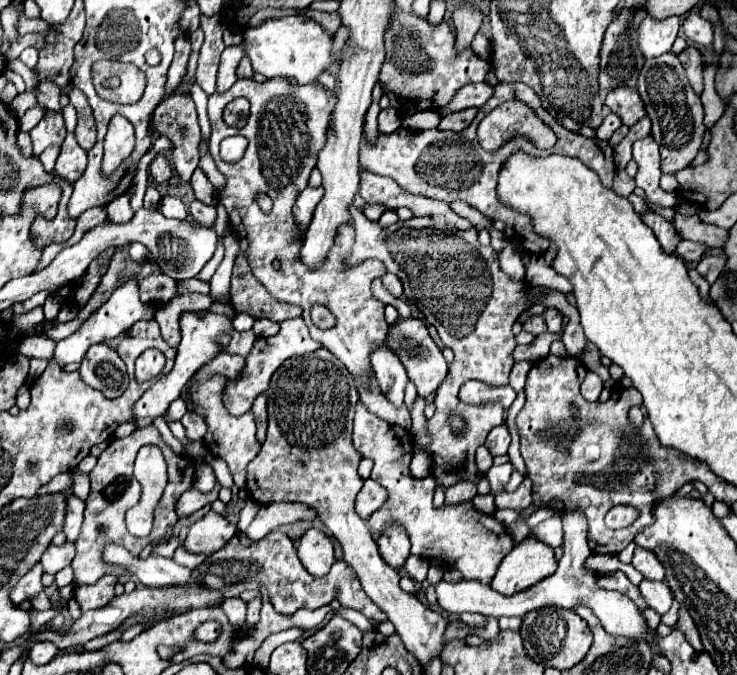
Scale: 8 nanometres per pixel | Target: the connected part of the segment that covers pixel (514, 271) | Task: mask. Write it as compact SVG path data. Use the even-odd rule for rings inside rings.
M507 244L507 246L497 254L497 256L499 256L501 270L503 270L505 274L509 274L513 280L523 280L523 278L525 278L525 266L523 266L521 254L523 254L523 250L519 250L519 248L513 246L513 244Z

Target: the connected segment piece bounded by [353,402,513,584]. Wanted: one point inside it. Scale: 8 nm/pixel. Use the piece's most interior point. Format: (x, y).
(474, 543)

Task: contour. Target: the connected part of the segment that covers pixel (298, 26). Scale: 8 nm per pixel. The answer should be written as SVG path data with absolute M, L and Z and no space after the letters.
M283 16L269 18L257 28L243 32L245 56L251 60L253 72L263 74L265 78L295 78L299 84L309 84L327 70L335 58L331 56L333 38L311 18L307 16Z

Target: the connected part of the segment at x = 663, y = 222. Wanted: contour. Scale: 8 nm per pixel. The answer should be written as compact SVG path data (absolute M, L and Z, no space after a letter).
M645 212L645 214L641 214L641 220L655 232L655 236L657 236L659 244L663 246L663 250L667 254L675 254L675 248L681 242L681 236L679 236L675 224L669 222L667 218L659 216L657 212Z

